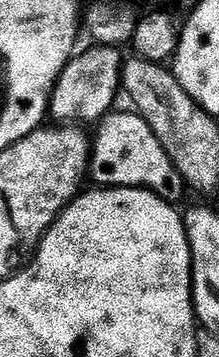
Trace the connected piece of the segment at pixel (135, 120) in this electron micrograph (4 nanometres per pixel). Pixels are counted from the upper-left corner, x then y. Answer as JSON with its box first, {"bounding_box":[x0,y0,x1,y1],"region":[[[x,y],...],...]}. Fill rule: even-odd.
{"bounding_box":[90,110,175,196],"region":[[[112,110],[102,120],[98,121],[99,133],[93,136],[91,150],[90,179],[95,179],[96,185],[108,188],[146,188],[159,196],[162,192],[171,192],[171,180],[175,180],[175,167],[169,158],[169,154],[165,154],[157,134],[153,134],[151,127],[134,111],[119,111]]]}

